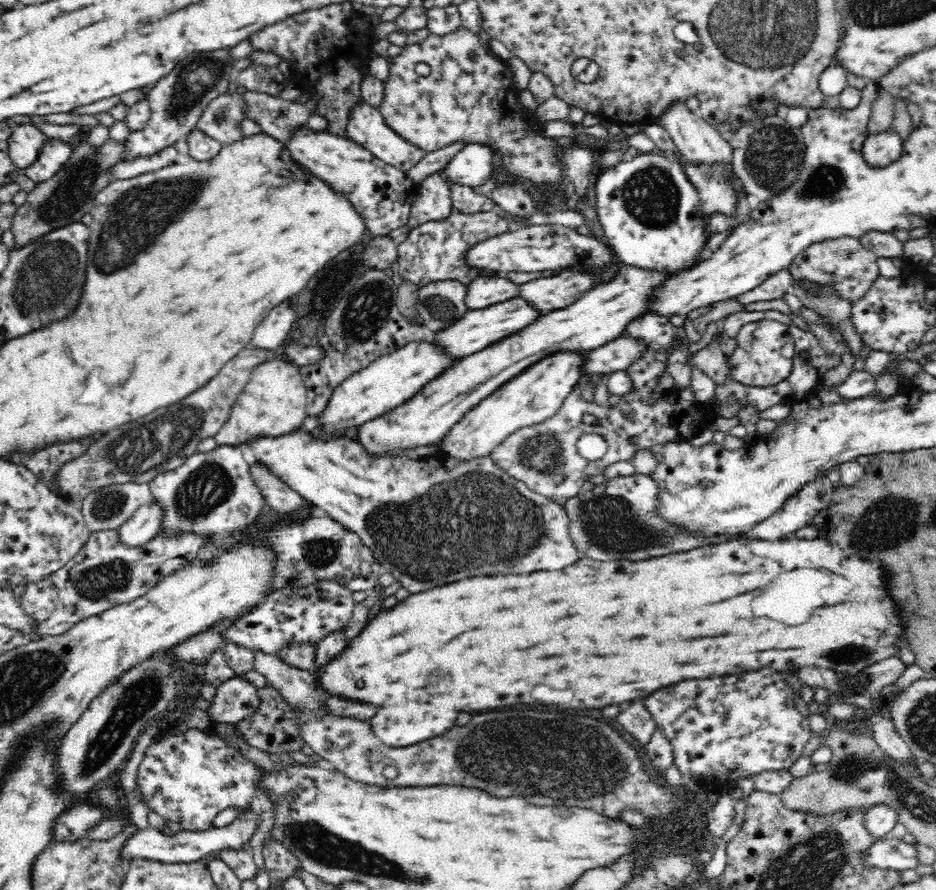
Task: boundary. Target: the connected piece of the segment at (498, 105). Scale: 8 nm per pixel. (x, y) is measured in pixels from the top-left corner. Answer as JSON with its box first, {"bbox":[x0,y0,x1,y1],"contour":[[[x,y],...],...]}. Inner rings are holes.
{"bbox":[379,26,566,183],"contour":[[[460,26],[460,30],[456,30],[456,32],[452,32],[450,34],[444,34],[444,36],[438,36],[431,34],[426,38],[426,40],[411,44],[404,45],[403,51],[396,57],[388,57],[389,61],[389,76],[384,83],[384,94],[383,101],[380,103],[379,111],[382,115],[384,121],[386,121],[386,125],[390,127],[390,129],[394,130],[396,134],[399,134],[402,138],[405,138],[408,142],[411,142],[413,145],[418,146],[422,150],[426,152],[432,152],[438,150],[439,148],[445,147],[454,141],[464,141],[464,144],[470,143],[482,143],[484,145],[488,145],[492,147],[492,151],[494,154],[496,152],[501,152],[503,155],[501,168],[498,176],[498,183],[502,181],[518,181],[524,182],[524,180],[531,180],[536,183],[553,183],[553,182],[563,182],[566,180],[563,174],[563,164],[561,163],[561,147],[558,141],[558,138],[546,137],[542,135],[538,129],[535,131],[527,131],[527,129],[532,129],[531,123],[534,123],[535,126],[539,126],[539,129],[543,127],[543,124],[537,124],[536,118],[534,114],[528,113],[526,109],[523,108],[522,104],[518,100],[518,95],[520,93],[520,89],[514,85],[514,81],[512,81],[512,73],[510,72],[510,67],[504,61],[501,61],[494,53],[492,53],[490,47],[486,45],[486,37],[484,35],[476,35],[470,32],[467,28],[463,28]],[[418,62],[424,62],[424,64],[428,64],[430,66],[430,74],[428,76],[421,76],[416,73],[416,64]]]}

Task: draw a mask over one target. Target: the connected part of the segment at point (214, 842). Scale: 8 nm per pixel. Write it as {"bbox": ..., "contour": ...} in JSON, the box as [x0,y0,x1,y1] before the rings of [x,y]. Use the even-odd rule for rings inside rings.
{"bbox":[120,809,260,864],"contour":[[[256,809],[254,812],[253,810],[248,810],[246,814],[238,816],[238,818],[228,826],[213,827],[210,828],[210,830],[204,830],[204,832],[182,830],[178,834],[165,836],[159,830],[150,827],[146,830],[139,830],[139,828],[137,828],[135,834],[126,842],[124,849],[120,852],[120,857],[122,857],[122,862],[125,864],[130,859],[191,864],[192,862],[197,862],[196,860],[206,860],[212,852],[226,850],[226,848],[240,850],[240,848],[248,847],[252,837],[257,833],[259,824],[260,814]]]}

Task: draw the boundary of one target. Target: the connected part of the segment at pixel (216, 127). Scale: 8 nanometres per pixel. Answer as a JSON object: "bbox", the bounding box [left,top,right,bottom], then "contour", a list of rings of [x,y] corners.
{"bbox":[196,92,245,144],"contour":[[[224,92],[214,98],[202,112],[196,128],[206,135],[230,144],[242,140],[241,123],[245,120],[245,102],[237,92]]]}

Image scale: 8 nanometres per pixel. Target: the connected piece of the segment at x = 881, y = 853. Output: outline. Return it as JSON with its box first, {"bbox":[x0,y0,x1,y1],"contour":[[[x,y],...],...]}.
{"bbox":[864,835,919,871],"contour":[[[892,835],[878,840],[864,852],[864,865],[896,871],[915,869],[919,865],[916,844],[906,844]]]}

